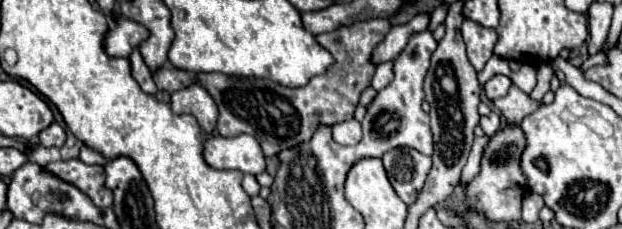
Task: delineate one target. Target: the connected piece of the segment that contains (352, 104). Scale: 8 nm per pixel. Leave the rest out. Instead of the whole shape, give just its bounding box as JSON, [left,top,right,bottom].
[198,19,390,157]

